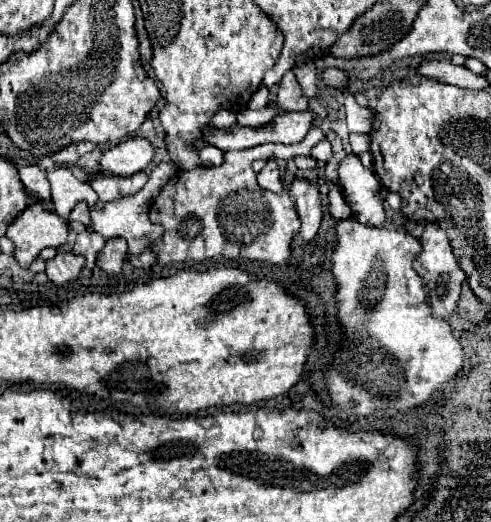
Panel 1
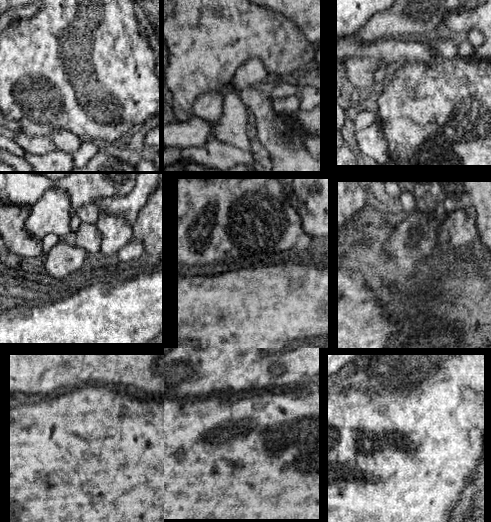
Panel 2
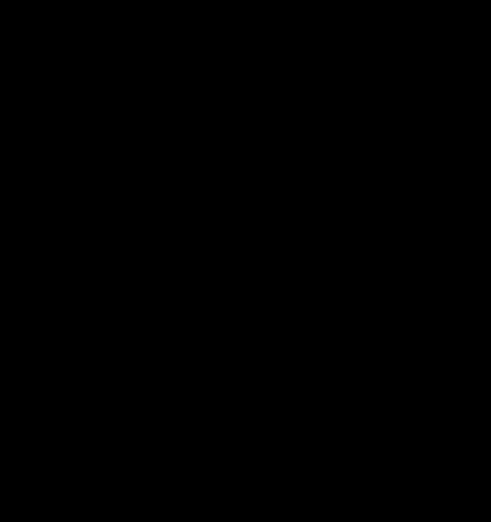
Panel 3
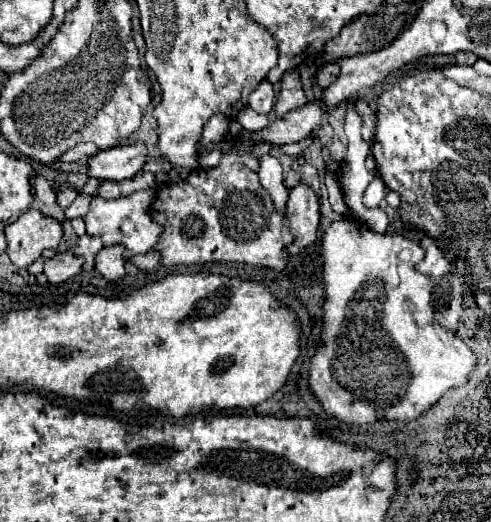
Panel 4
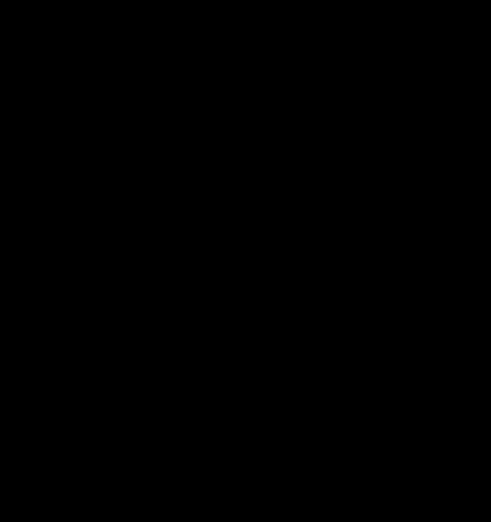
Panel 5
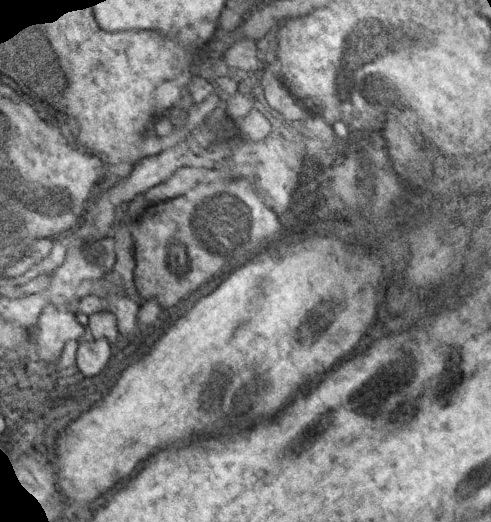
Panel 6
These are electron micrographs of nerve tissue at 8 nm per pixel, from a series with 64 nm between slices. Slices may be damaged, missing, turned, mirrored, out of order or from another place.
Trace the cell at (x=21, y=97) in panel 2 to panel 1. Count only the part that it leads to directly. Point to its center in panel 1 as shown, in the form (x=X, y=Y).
(x=86, y=85)

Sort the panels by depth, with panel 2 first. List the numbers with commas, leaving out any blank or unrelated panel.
2, 6, 1, 4

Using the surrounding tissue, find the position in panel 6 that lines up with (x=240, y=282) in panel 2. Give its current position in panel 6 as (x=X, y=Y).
(x=237, y=285)

